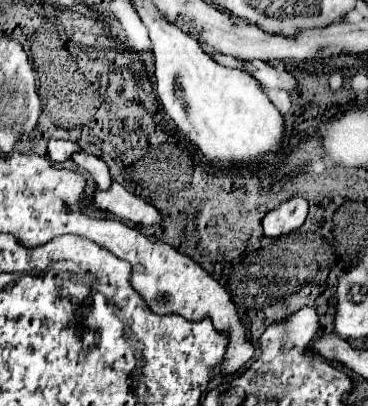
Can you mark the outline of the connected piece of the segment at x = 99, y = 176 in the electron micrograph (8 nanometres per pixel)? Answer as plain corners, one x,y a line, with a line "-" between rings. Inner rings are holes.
75,152
75,154
85,154
85,156
71,156
71,160
79,166
79,168
83,168
83,170
87,170
89,174
91,174
91,178
95,180
95,184
97,184
97,188
101,188
101,190
107,190
109,186
111,186
111,174
109,174
109,168
107,168
107,164
101,160
101,158
97,158
97,156
93,156
93,154
87,154
87,152

